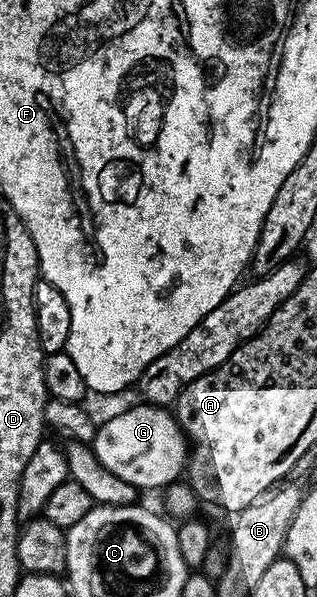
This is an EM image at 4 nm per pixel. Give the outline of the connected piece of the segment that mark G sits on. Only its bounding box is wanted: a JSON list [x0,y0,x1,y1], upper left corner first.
[93,404,189,491]

